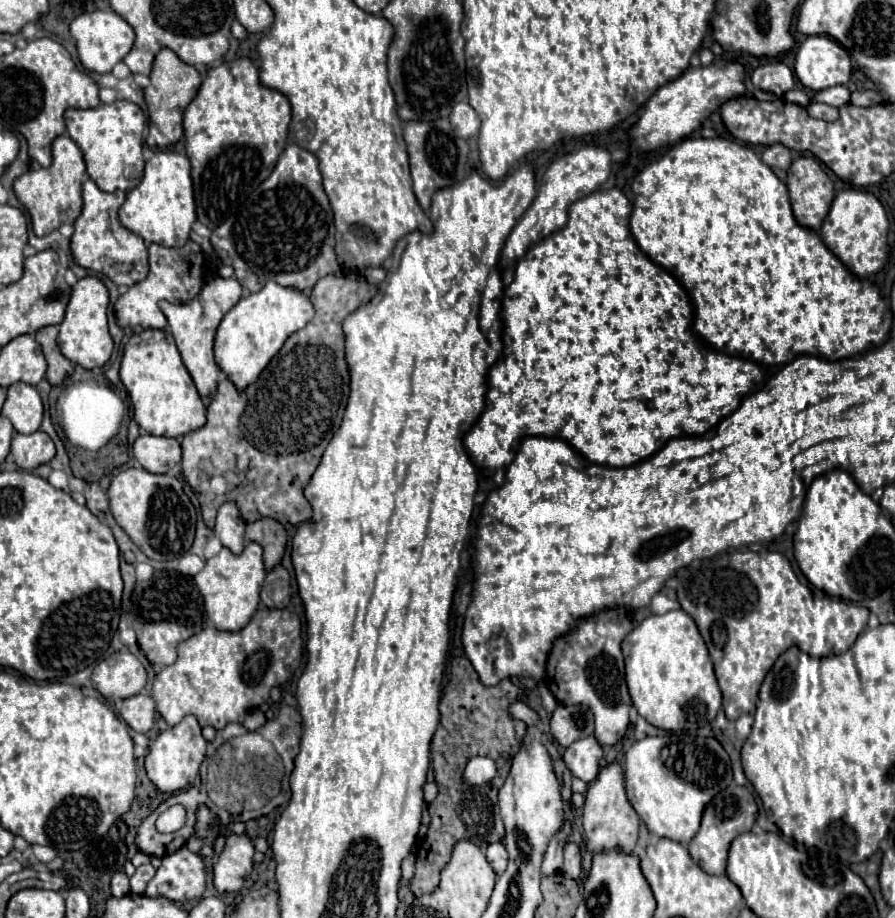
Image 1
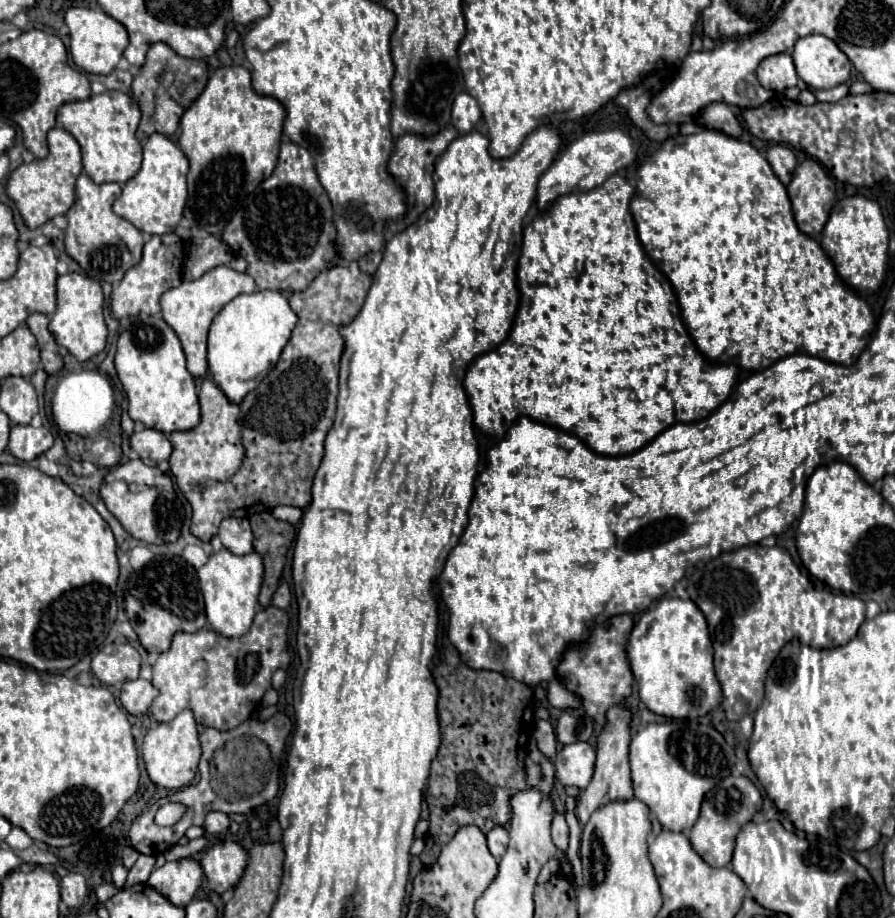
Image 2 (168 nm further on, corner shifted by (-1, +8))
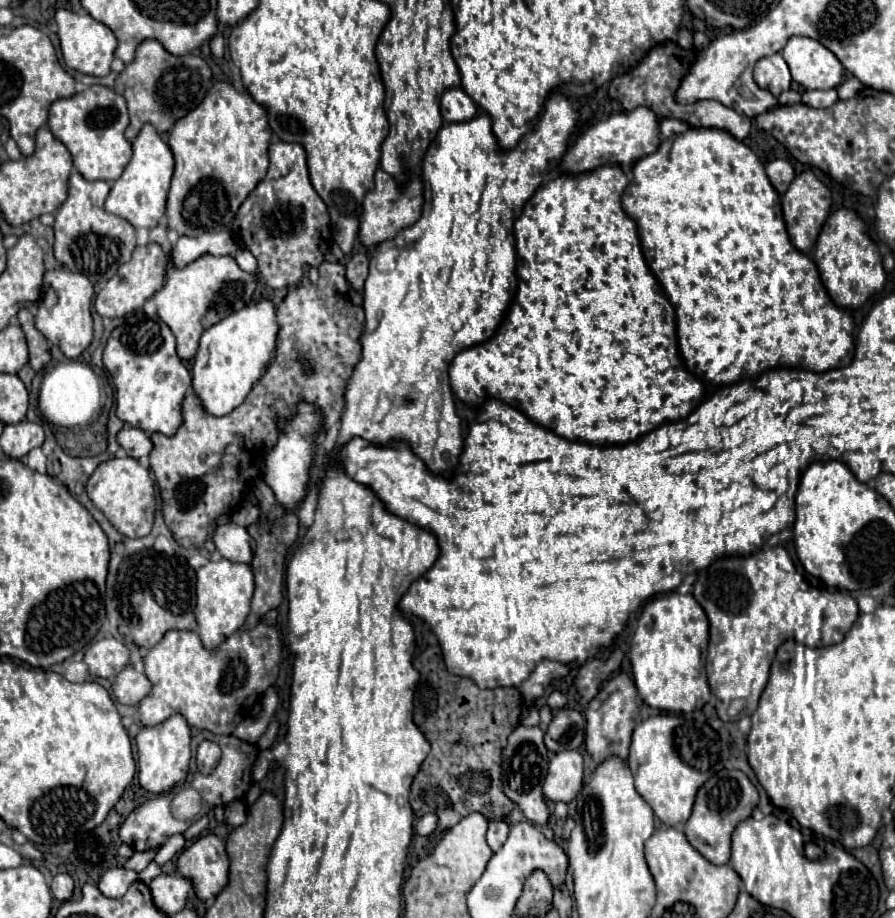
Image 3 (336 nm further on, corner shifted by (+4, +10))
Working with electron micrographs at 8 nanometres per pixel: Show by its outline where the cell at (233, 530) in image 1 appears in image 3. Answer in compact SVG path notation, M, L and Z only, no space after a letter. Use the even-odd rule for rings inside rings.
M237 523L219 525L213 541L223 559L231 563L247 563L247 565L251 563L255 541L251 539L245 527L239 527Z

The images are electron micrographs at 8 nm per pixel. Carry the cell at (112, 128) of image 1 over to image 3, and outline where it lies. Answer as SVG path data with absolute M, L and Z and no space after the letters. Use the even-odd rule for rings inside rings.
M91 85L83 93L55 101L49 109L47 125L55 139L69 149L73 167L89 181L103 179L111 183L119 179L127 161L131 159L131 143L123 135L129 125L127 105L125 99L109 87Z

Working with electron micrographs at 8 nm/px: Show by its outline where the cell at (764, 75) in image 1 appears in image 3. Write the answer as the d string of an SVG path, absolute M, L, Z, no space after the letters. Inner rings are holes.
M773 53L773 55L763 57L763 59L757 61L755 83L761 89L771 91L775 97L779 97L779 93L789 89L791 75L789 75L789 67L787 67L785 59L781 57L781 53Z

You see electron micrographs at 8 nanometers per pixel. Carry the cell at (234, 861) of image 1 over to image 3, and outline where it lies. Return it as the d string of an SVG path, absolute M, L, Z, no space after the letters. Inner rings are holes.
M213 833L199 837L177 857L177 871L193 883L199 899L215 899L229 877L229 857L223 841Z

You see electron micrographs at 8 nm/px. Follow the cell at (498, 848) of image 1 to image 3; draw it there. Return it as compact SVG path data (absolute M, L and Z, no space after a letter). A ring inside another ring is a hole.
M497 819L489 823L489 831L487 831L487 843L493 851L499 851L503 847L503 843L507 841L507 833L509 833L509 825L505 819Z

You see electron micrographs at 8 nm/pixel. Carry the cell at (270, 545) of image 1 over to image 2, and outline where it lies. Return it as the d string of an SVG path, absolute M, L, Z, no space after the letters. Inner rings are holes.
M256 513L250 517L254 533L254 551L264 557L264 583L260 591L260 605L270 605L270 599L278 587L278 577L282 573L286 553L294 541L294 527L286 521L276 519L272 513Z

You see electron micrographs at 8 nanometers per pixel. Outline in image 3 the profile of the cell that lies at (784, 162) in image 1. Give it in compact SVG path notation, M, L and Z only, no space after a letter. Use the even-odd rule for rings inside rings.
M775 159L767 163L765 169L767 169L767 177L771 179L771 185L775 187L775 191L783 195L787 191L787 185L793 181L793 175L795 175L793 167L783 159Z

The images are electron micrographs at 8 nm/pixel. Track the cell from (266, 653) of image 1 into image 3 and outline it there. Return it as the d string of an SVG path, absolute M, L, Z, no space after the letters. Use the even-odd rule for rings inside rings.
M261 621L251 631L233 633L217 649L205 649L193 631L167 631L145 657L145 675L153 689L137 705L139 719L145 727L151 727L181 713L189 727L231 735L237 723L251 713L263 691L275 683L279 659L279 633Z

